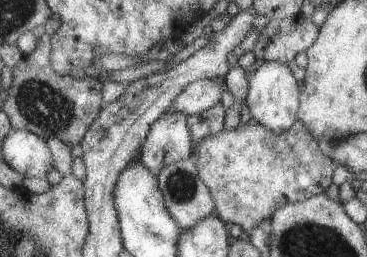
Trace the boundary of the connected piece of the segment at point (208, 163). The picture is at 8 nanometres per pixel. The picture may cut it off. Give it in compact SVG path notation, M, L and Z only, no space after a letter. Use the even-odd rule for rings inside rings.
M299 120L290 130L275 133L258 122L242 123L237 129L224 129L220 134L208 137L204 142L196 145L192 159L197 163L197 169L202 180L210 187L215 203L216 214L226 223L240 225L250 234L266 219L270 219L278 209L292 203L308 200L314 195L324 193L332 171L337 167L325 148L322 148L309 127Z

